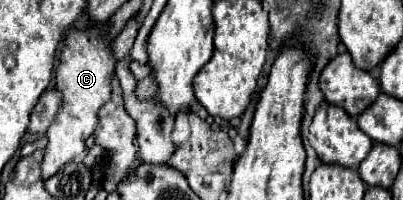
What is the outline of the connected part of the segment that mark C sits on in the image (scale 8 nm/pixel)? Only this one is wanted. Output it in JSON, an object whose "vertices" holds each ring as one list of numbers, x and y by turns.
{"vertices":[[76,30,66,36,60,66,56,70,56,88,62,92,62,108,46,132,46,156,42,162,42,176,56,174,66,162,74,160,86,150,86,138,94,134,98,122,98,108,110,100,110,78,114,74,114,58,110,56,110,44,106,44,92,30]]}

